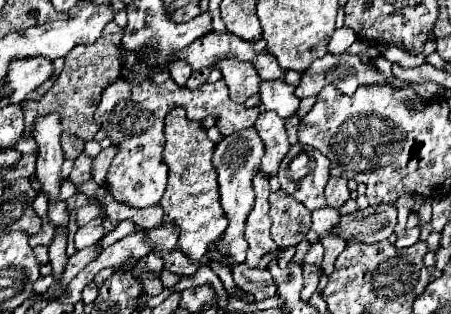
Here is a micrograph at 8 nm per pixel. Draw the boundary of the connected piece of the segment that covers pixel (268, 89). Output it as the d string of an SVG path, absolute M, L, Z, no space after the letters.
M260 81L260 101L264 109L276 111L280 117L290 117L296 113L300 99L294 95L294 87L280 81Z

